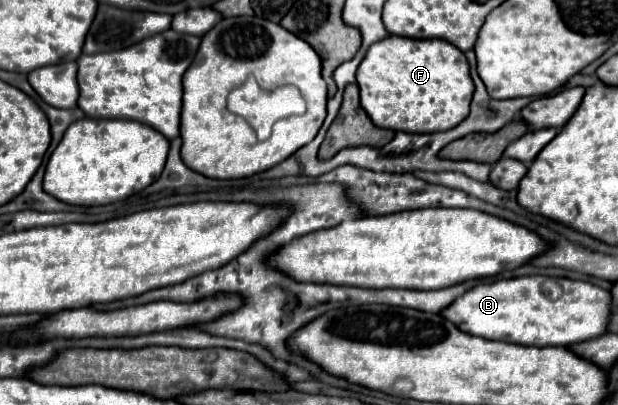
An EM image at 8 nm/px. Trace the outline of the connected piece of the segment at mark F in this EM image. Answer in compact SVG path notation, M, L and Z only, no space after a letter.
M389 35L387 39L373 43L357 69L357 85L361 89L361 107L377 127L391 131L407 129L407 133L437 133L459 125L469 115L469 103L473 97L473 81L463 51L441 39L415 41Z

